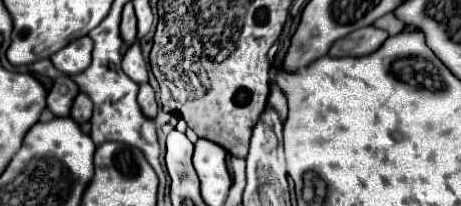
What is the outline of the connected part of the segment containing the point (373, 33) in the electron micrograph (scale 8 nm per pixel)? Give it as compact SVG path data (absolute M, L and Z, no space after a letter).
M366 26L366 28L360 28L358 32L350 32L348 36L336 40L328 54L330 56L366 56L376 52L386 38L388 38L386 30Z

